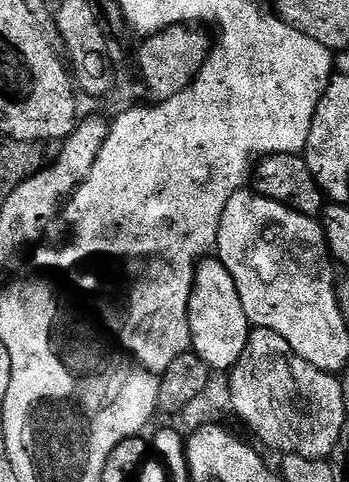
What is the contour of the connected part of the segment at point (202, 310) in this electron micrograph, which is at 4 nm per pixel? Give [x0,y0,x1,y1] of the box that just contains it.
[190,257,251,373]

